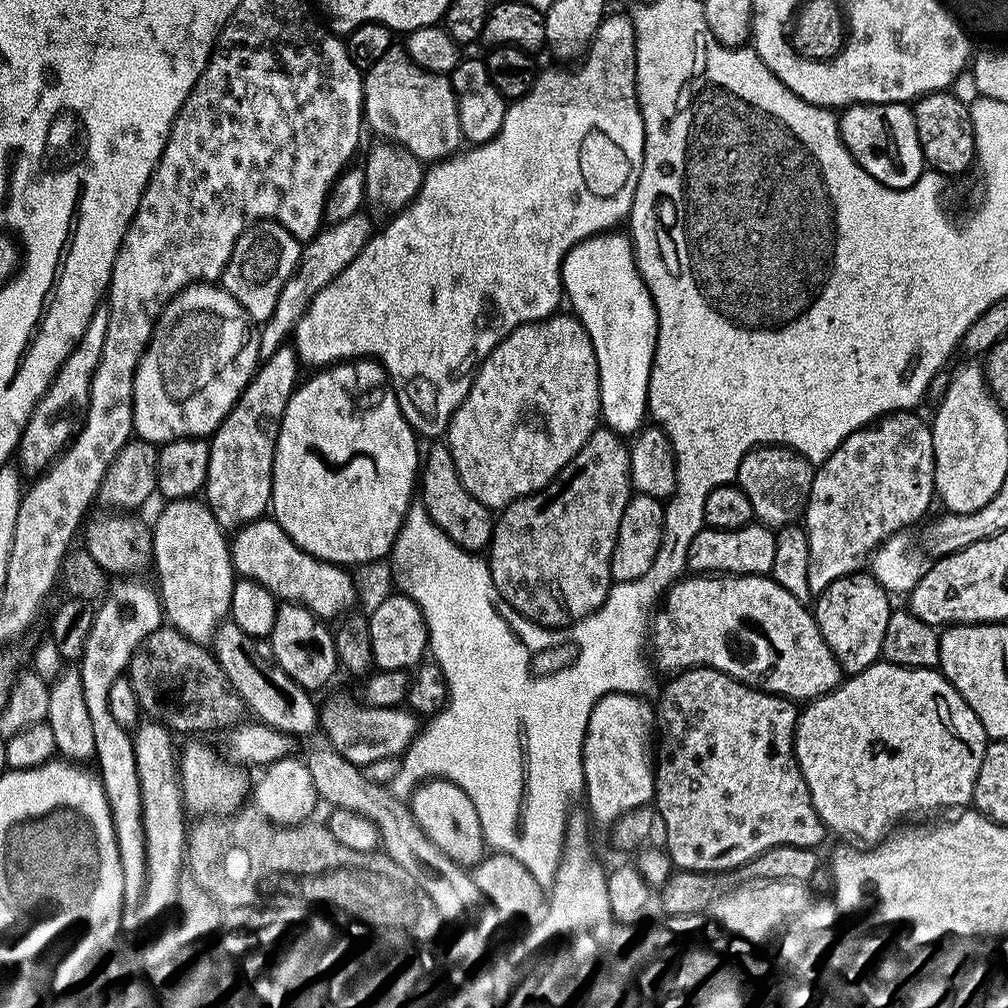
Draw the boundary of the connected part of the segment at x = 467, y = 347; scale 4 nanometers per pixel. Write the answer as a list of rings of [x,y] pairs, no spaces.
[[[609,15],[601,22],[596,37],[588,45],[586,55],[573,67],[577,67],[573,72],[567,72],[564,69],[567,67],[564,66],[556,67],[560,68],[548,68],[545,72],[543,69],[526,95],[520,100],[511,101],[505,107],[504,121],[494,139],[469,147],[469,152],[461,150],[447,160],[435,161],[425,171],[424,181],[416,197],[401,212],[395,213],[389,219],[392,221],[381,232],[379,230],[371,237],[364,249],[341,273],[326,287],[318,290],[290,336],[301,365],[313,364],[313,369],[316,370],[357,358],[379,360],[392,381],[392,389],[406,422],[410,422],[410,426],[421,437],[440,438],[447,433],[448,423],[466,398],[472,379],[476,376],[476,369],[515,328],[547,320],[559,309],[556,307],[562,304],[564,296],[564,283],[560,280],[564,255],[579,240],[588,240],[591,236],[615,229],[632,215],[632,203],[644,165],[644,123],[636,97],[636,31],[631,19],[627,15]]]

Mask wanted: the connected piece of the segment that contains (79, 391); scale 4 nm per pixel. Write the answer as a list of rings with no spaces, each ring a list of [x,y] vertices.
[[[98,306],[94,310],[94,314],[90,318],[90,326],[86,326],[86,334],[82,334],[82,338],[74,346],[74,350],[70,350],[68,357],[62,362],[62,366],[54,374],[54,378],[50,382],[50,386],[42,394],[42,398],[34,406],[34,410],[30,414],[30,418],[26,422],[24,432],[20,436],[20,447],[18,449],[18,460],[20,456],[19,467],[25,473],[29,472],[29,477],[35,478],[44,472],[58,459],[65,448],[72,443],[72,437],[76,435],[81,424],[84,423],[86,414],[88,413],[88,403],[90,402],[90,386],[94,378],[94,370],[98,370],[98,362],[102,358],[102,345],[106,342],[106,326],[108,325],[107,307]]]

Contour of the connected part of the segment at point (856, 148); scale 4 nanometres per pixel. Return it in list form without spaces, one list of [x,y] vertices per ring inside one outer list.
[[[856,104],[849,105],[839,117],[840,136],[851,156],[872,178],[882,182],[888,188],[908,189],[923,176],[926,165],[918,142],[917,124],[908,104]]]

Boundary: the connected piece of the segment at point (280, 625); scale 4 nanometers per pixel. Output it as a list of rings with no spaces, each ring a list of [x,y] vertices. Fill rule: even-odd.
[[[284,602],[277,607],[274,628],[268,641],[277,662],[286,670],[286,674],[308,691],[318,691],[338,670],[339,660],[334,650],[331,629],[300,604]]]

